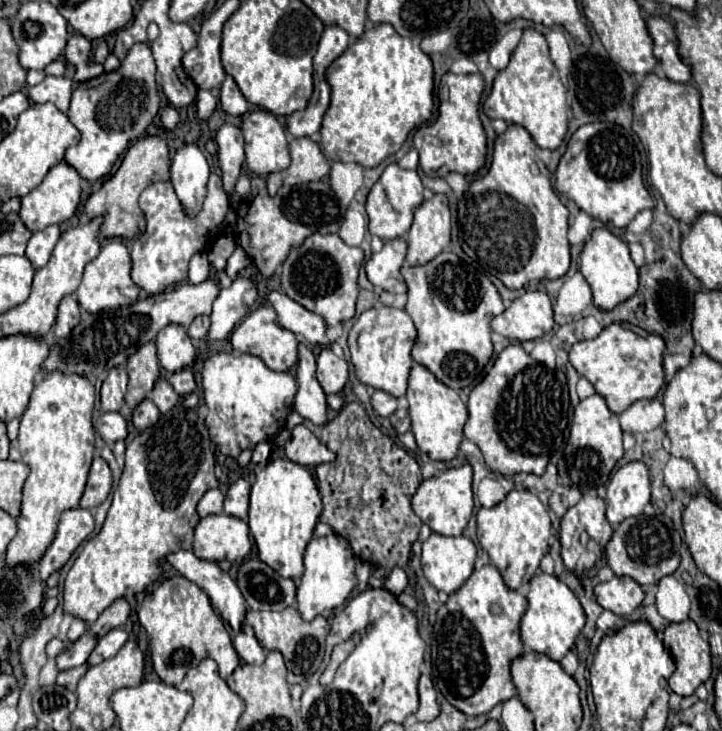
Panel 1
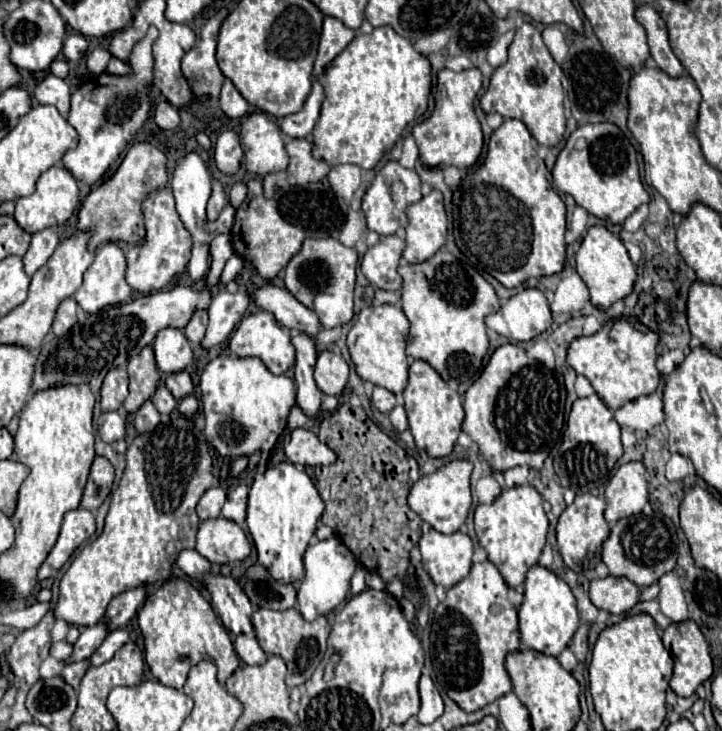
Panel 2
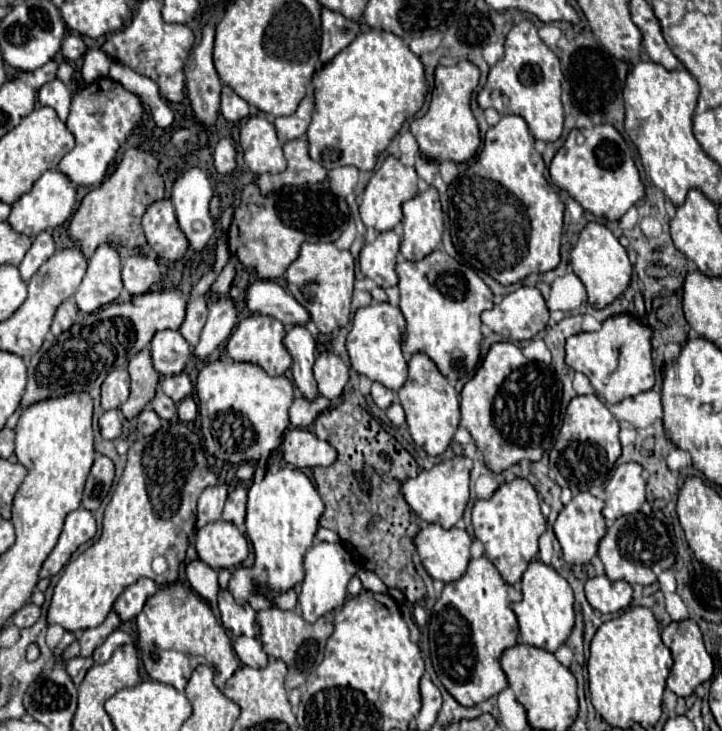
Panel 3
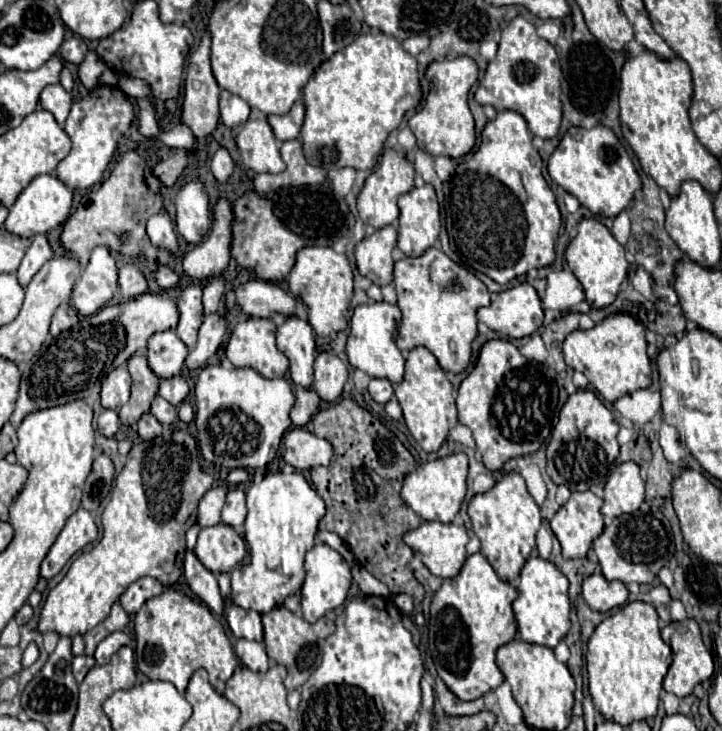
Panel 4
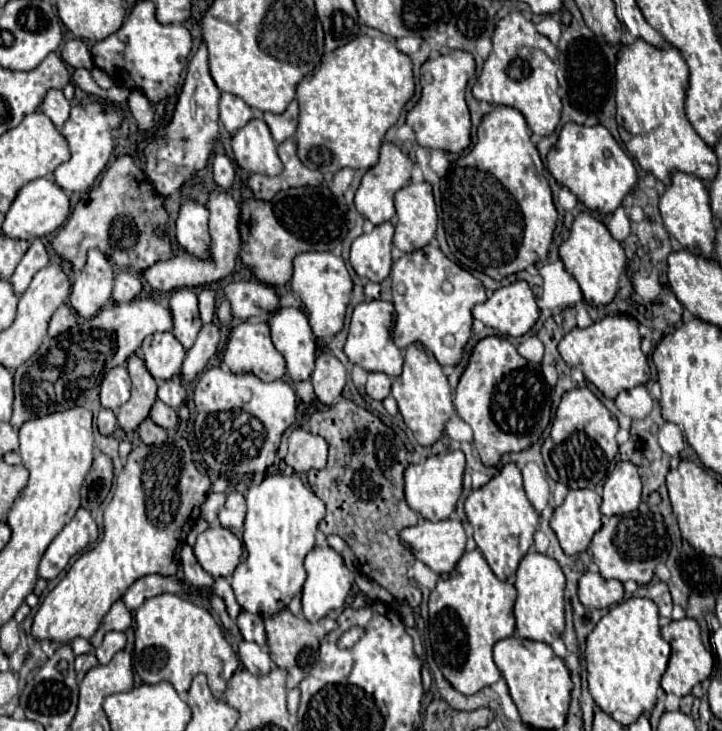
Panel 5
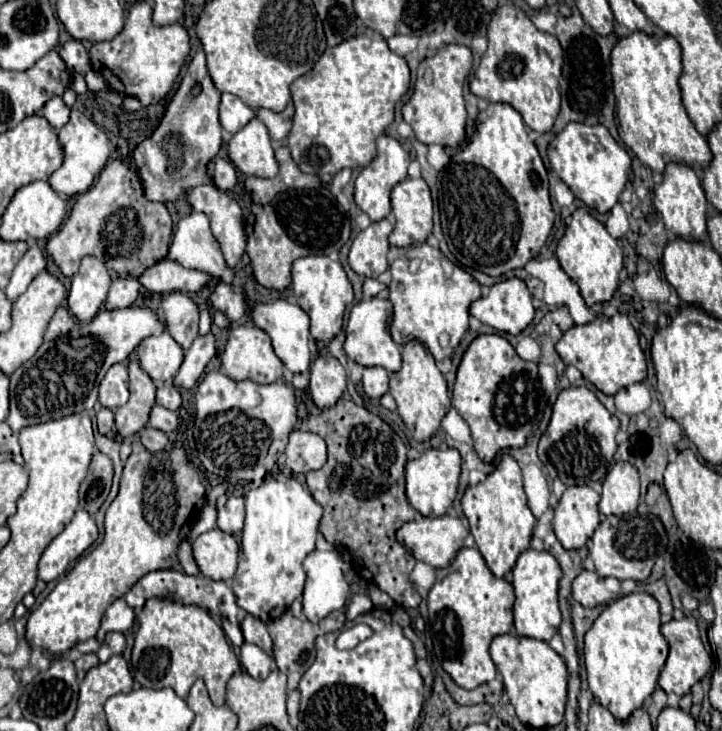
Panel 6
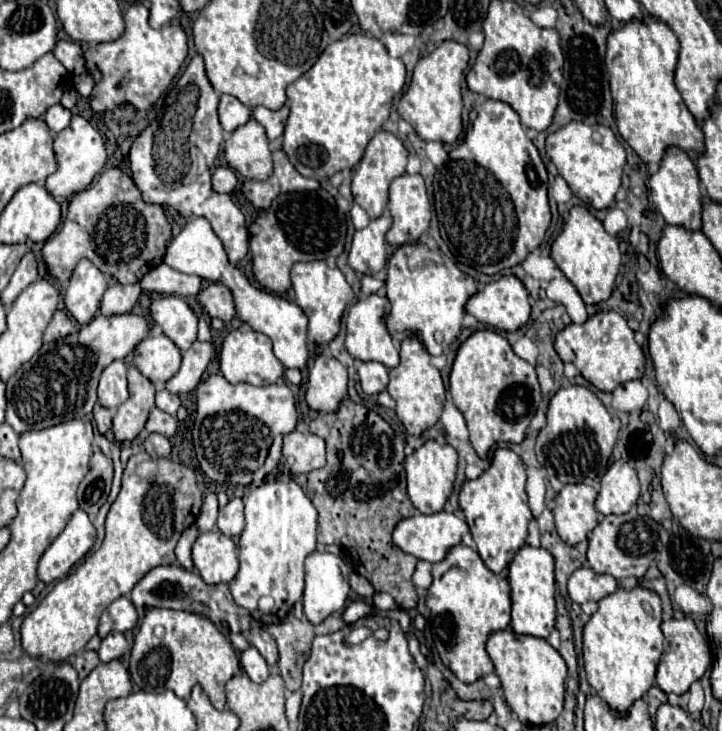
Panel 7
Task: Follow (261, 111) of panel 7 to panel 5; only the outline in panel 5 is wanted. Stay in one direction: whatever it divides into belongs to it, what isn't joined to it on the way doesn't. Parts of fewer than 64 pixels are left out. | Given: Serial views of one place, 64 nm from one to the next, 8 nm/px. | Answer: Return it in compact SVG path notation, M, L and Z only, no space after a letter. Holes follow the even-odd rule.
M290 102L290 106L282 112L282 114L272 114L272 112L264 112L262 114L264 122L268 124L272 138L280 144L288 138L294 136L296 132L296 124L298 124L298 102Z

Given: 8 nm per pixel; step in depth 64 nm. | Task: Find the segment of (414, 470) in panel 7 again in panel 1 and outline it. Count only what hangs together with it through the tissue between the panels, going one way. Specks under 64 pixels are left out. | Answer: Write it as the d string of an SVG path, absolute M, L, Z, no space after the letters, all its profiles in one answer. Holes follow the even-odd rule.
M462 464L458 468L448 468L446 472L432 476L428 480L422 480L416 494L412 496L412 508L414 508L416 516L432 528L432 532L444 534L444 536L460 536L462 530L466 528L466 524L472 516L472 508L474 508L472 466Z

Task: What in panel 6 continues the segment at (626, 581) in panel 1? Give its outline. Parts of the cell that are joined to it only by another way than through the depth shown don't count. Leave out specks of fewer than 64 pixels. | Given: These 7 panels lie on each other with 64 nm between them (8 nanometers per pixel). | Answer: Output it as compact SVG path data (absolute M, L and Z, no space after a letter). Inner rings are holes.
M582 570L572 582L572 596L582 606L606 604L620 596L620 582L616 578L600 578L594 570Z

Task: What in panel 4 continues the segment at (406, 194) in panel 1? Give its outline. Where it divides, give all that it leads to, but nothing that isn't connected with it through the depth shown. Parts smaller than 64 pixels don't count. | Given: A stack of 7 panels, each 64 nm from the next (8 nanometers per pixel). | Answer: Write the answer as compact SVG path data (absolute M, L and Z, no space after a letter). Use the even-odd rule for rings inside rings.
M386 148L380 160L380 166L374 168L374 172L366 178L364 188L358 194L358 214L364 220L364 224L372 224L374 228L384 228L392 224L400 214L396 206L398 196L408 192L412 186L414 186L414 166L396 150Z

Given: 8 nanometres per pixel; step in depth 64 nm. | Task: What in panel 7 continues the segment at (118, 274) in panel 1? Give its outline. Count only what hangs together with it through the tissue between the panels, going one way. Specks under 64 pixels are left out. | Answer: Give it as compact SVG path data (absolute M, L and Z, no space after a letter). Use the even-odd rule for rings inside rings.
M80 260L64 292L66 312L78 322L88 324L96 316L102 294L106 290L106 276L88 260Z

